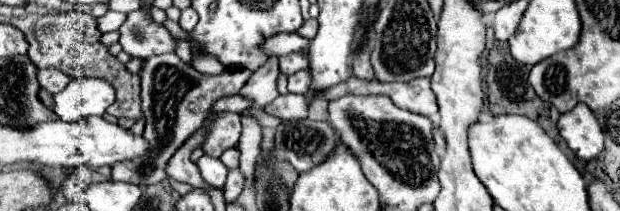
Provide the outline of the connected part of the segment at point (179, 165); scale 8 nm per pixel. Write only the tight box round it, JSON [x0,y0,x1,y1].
[167,126,209,188]

